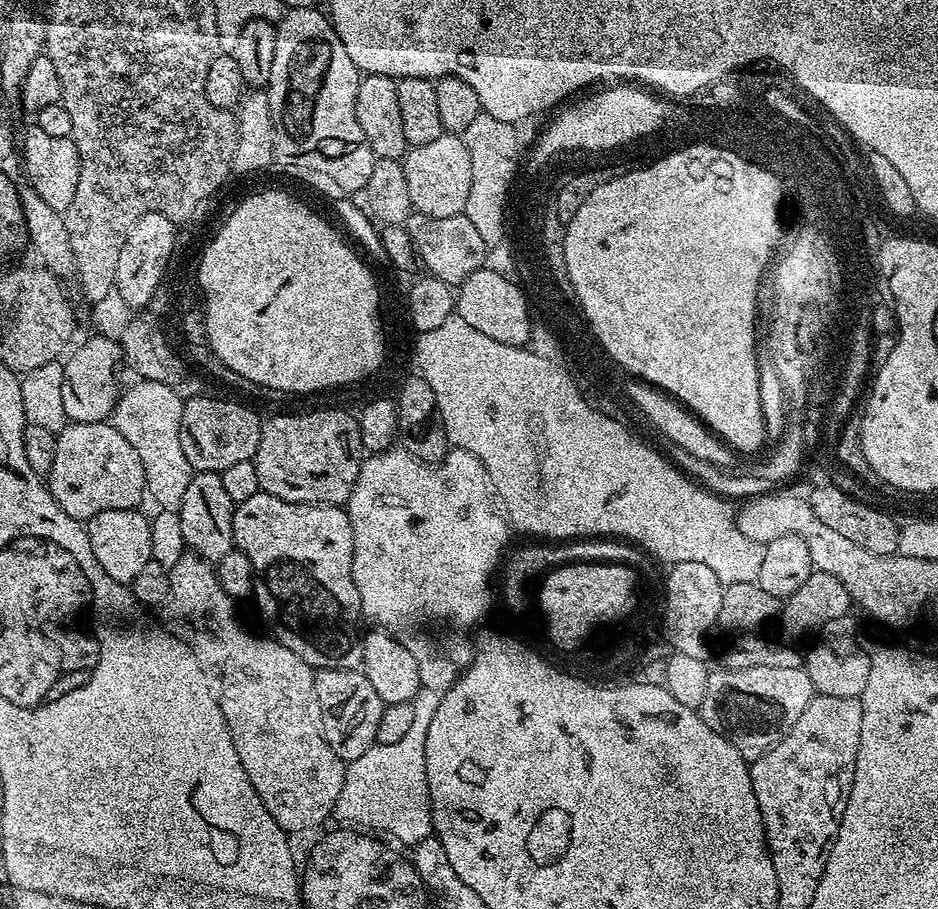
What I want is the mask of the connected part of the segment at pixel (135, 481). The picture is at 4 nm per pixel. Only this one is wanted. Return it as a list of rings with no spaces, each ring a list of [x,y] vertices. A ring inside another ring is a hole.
[[[69,422],[57,435],[58,450],[54,450],[54,466],[48,471],[46,483],[48,493],[70,514],[70,518],[87,522],[94,514],[102,514],[102,510],[139,509],[140,499],[145,499],[144,471],[138,453],[122,434],[110,422],[98,424],[77,424]]]

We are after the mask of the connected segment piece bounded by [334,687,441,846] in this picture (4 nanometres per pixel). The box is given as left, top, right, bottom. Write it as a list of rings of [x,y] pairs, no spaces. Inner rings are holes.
[[[421,687],[414,706],[414,726],[398,742],[375,744],[362,758],[351,761],[344,769],[342,794],[334,813],[337,821],[347,822],[369,830],[390,830],[393,841],[400,840],[405,846],[422,842],[433,835],[432,803],[426,782],[426,734],[430,722],[438,710],[441,693]]]

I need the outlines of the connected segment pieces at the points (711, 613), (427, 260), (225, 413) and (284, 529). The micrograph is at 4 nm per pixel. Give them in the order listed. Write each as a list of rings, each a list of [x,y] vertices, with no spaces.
[[[680,564],[672,576],[669,588],[668,632],[671,641],[679,645],[679,652],[699,660],[708,660],[708,631],[717,627],[718,609],[722,606],[725,585],[720,583],[714,570],[701,564]]]
[[[413,214],[408,217],[406,227],[414,242],[419,263],[426,267],[427,275],[437,276],[442,282],[458,286],[470,274],[485,267],[487,248],[478,234],[478,229],[463,214],[450,218],[430,218]]]
[[[219,395],[190,397],[184,400],[182,410],[182,426],[180,427],[180,437],[182,438],[182,450],[186,454],[186,462],[196,472],[220,473],[226,470],[226,466],[231,466],[237,462],[246,462],[255,457],[260,441],[261,417],[256,417],[244,404],[239,404],[236,400],[219,400]]]
[[[261,491],[235,505],[233,538],[256,571],[256,608],[272,627],[271,635],[313,669],[359,669],[361,657],[348,656],[352,627],[362,613],[352,573],[354,530],[347,511],[334,504],[286,502]]]

